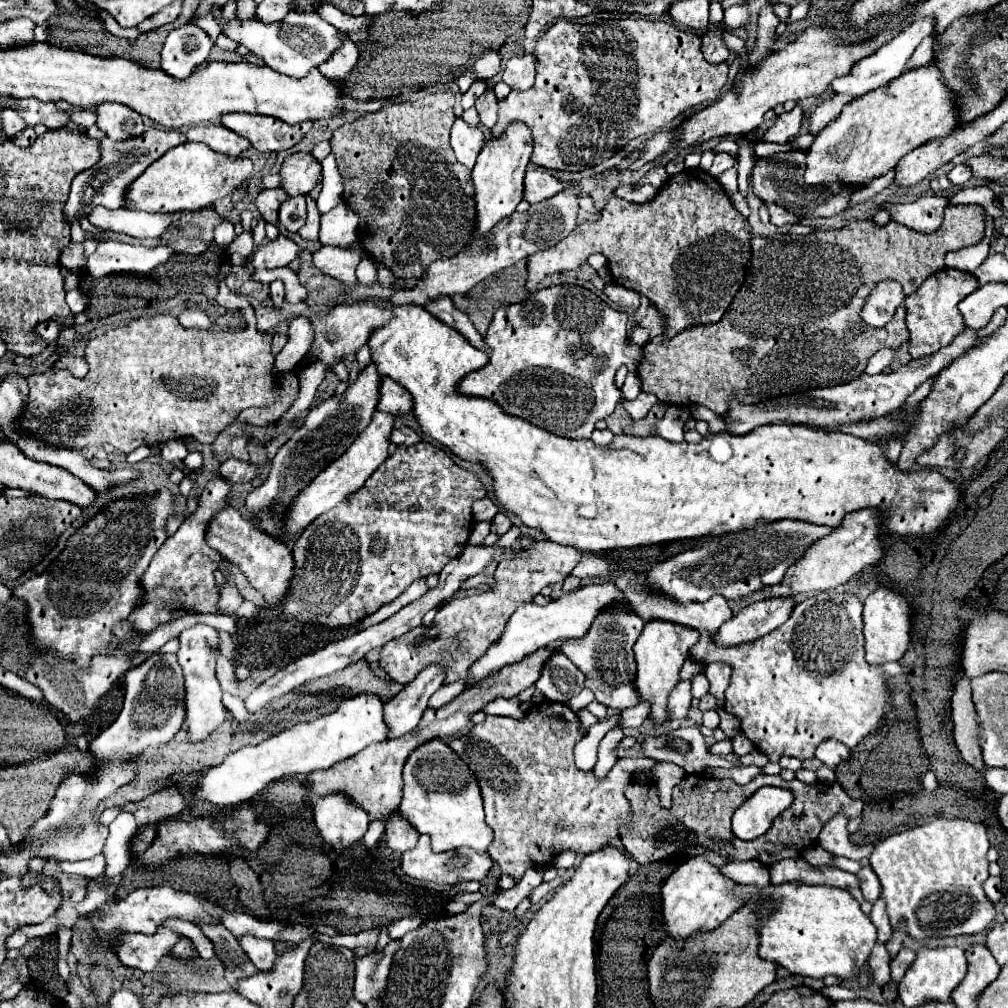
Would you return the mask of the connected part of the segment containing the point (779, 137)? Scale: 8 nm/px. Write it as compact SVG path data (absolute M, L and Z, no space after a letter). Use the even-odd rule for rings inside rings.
M796 105L792 111L782 113L776 123L764 133L766 141L774 141L774 143L788 143L790 139L794 139L802 125L804 125L806 117L804 117L804 109L800 105Z

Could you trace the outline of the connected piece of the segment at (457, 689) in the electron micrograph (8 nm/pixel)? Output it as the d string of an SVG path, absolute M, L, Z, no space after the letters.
M456 681L456 683L446 683L446 685L442 685L432 697L430 697L430 703L428 703L428 707L442 707L442 705L446 705L448 701L452 701L458 693L462 693L466 687L464 687L464 683L460 683L460 681Z

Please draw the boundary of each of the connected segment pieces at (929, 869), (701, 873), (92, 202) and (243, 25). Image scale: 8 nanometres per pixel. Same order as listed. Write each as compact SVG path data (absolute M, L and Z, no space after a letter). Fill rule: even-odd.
M936 817L926 825L910 827L878 843L870 855L870 867L882 883L892 927L904 921L908 935L916 939L984 931L996 917L996 903L984 891L984 881L990 877L988 849L984 823L946 817Z
M698 855L682 863L662 887L662 911L666 931L674 937L694 937L700 931L710 931L722 925L734 911L742 907L742 897L734 893L740 887L736 881L722 875L718 865L712 865L706 857Z
M148 129L144 135L136 139L126 139L126 141L110 141L108 137L100 139L100 159L96 165L92 165L88 171L80 171L76 179L72 179L70 187L70 197L66 203L66 215L72 221L74 215L84 217L92 211L96 205L104 205L106 209L120 209L124 205L124 191L128 189L128 183L136 179L148 165L152 165L160 155L164 155L168 149L174 145L180 145L186 141L186 135L180 131L164 131L164 129Z
M224 9L214 11L214 19L218 21L220 29L224 35L234 39L238 45L244 45L250 53L258 55L268 67L272 67L278 73L294 75L294 77L304 77L310 69L318 67L322 61L328 59L328 55L338 47L336 43L336 33L338 29L320 19L314 13L298 13L290 9L290 13L278 21L278 23L264 23L252 15L248 21L240 21L238 15L234 19L226 21L224 19Z

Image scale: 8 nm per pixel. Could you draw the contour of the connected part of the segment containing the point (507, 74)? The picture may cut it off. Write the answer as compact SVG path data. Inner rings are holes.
M534 53L514 55L508 59L508 63L504 67L502 81L510 89L530 89L534 85L534 77L536 77L536 65L538 65L538 59Z

